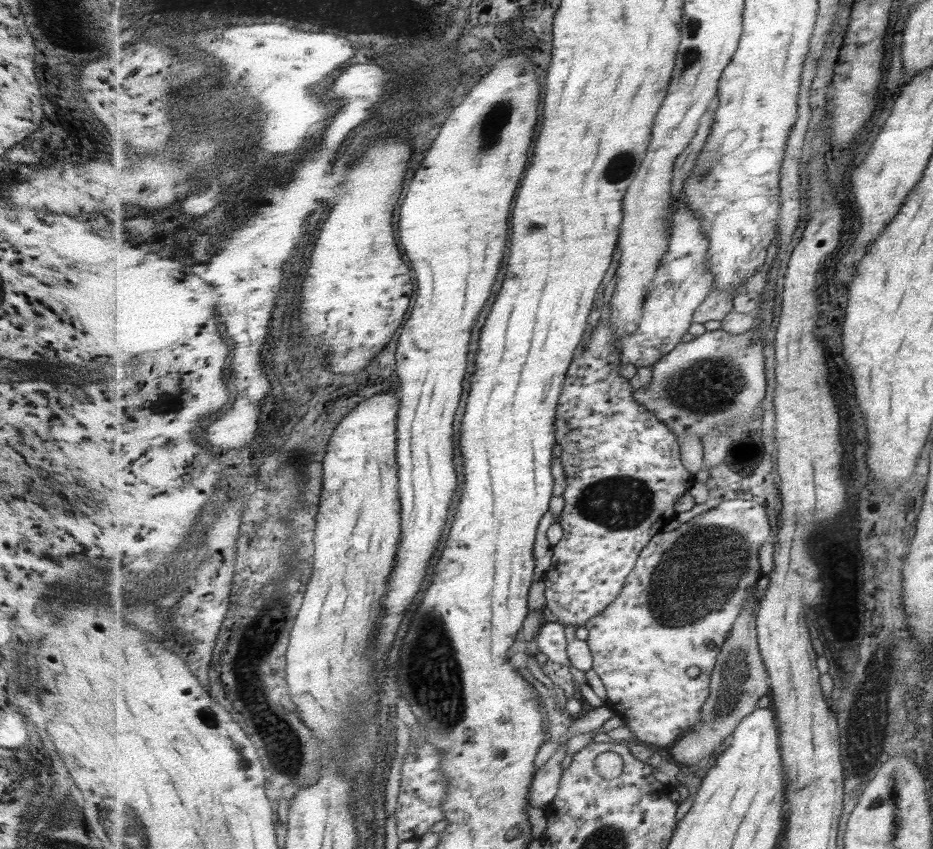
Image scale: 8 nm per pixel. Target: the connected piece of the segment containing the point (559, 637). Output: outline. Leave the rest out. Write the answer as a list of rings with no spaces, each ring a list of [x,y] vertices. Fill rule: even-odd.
[[[559,622],[545,623],[537,635],[537,648],[559,664],[571,665],[568,655],[566,626]]]

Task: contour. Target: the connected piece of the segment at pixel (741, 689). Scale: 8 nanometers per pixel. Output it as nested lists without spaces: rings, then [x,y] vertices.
[[[753,601],[745,605],[745,608],[741,611],[741,618],[735,622],[733,630],[731,630],[722,646],[718,656],[717,668],[713,672],[713,696],[707,700],[707,703],[705,703],[702,709],[702,720],[700,720],[700,724],[696,724],[691,732],[682,736],[671,748],[671,754],[675,762],[687,768],[688,766],[699,765],[701,760],[709,758],[725,742],[725,738],[735,732],[741,721],[759,708],[759,698],[769,696],[771,684],[772,678],[770,677],[768,666],[760,649],[760,638],[758,637],[756,626],[756,602]]]

